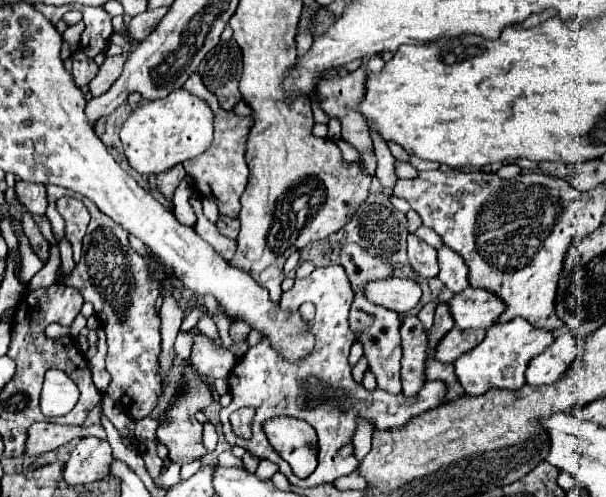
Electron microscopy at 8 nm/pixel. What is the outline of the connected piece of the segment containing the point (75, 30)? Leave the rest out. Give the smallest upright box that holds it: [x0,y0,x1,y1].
[62,21,84,47]

